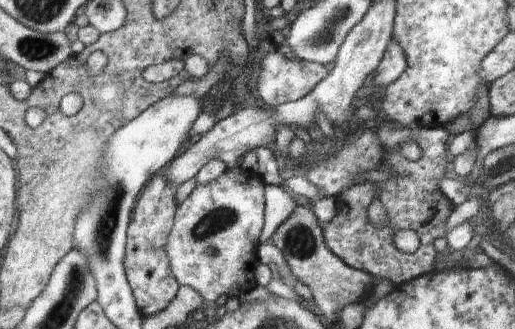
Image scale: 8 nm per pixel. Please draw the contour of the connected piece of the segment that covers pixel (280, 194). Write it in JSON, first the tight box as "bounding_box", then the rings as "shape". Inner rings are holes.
{"bounding_box":[259,184,298,244],"shape":[[[265,184],[265,222],[259,237],[259,244],[270,241],[274,232],[298,207],[289,190],[285,187]]]}

